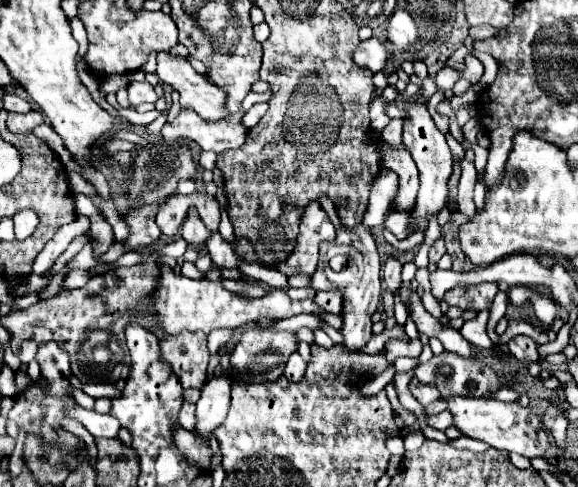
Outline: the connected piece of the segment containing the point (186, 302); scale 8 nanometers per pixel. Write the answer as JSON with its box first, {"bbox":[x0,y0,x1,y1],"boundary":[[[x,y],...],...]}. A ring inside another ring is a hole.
{"bbox":[152,265,290,335],"boundary":[[[160,265],[160,283],[152,293],[154,313],[158,317],[158,325],[168,335],[178,335],[180,331],[202,331],[210,333],[220,327],[246,327],[258,323],[258,319],[284,319],[290,317],[290,299],[282,289],[274,289],[262,299],[244,299],[236,293],[226,291],[220,283],[212,281],[194,281],[180,273],[174,273],[168,265]]]}

